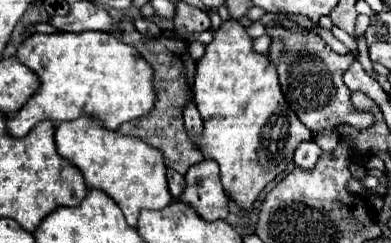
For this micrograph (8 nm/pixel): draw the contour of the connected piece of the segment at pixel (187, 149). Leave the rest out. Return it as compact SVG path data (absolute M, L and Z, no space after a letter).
M122 18L116 24L116 30L122 34L120 40L124 40L126 44L134 46L138 50L138 54L152 66L154 70L154 94L156 94L156 102L154 108L130 122L124 122L122 126L118 126L118 134L124 136L136 136L140 140L144 140L146 144L150 144L156 150L162 150L164 154L164 164L168 168L174 168L180 174L186 174L186 170L194 164L200 162L200 150L196 150L190 140L188 134L184 130L184 120L182 120L182 112L184 112L184 104L188 98L192 98L192 86L194 86L194 74L196 74L196 64L188 54L188 44L178 40L178 38L166 38L166 36L146 36L142 38L142 34L134 28L132 20Z

